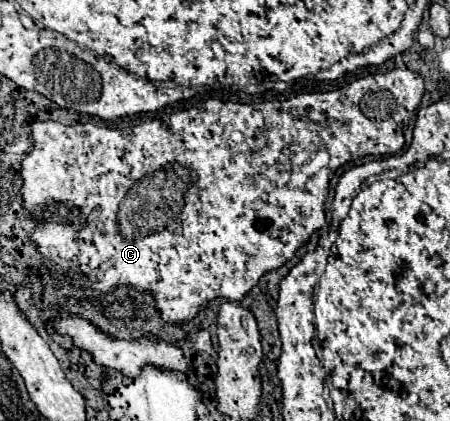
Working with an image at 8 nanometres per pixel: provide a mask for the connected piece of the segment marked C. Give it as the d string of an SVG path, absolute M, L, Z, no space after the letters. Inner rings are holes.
M397 68L387 74L377 74L377 76L365 76L341 90L333 92L311 92L311 94L301 94L285 102L259 102L259 104L239 104L239 102L221 102L217 98L209 98L197 108L183 110L183 112L173 112L161 120L151 120L137 126L128 128L112 128L105 126L95 126L95 124L75 124L75 126L65 126L57 122L35 122L31 126L33 132L33 150L25 156L23 160L23 204L25 208L33 214L39 216L41 208L49 202L59 202L59 204L69 204L77 206L81 212L75 214L75 218L67 218L61 224L43 224L39 226L31 238L37 242L37 250L45 260L51 260L57 270L67 272L67 280L77 286L101 290L101 292L111 292L117 284L131 284L137 290L149 290L155 296L155 304L161 310L161 318L167 322L187 322L195 318L195 314L207 306L209 300L213 298L227 298L227 300L241 300L257 282L259 278L285 264L299 246L303 246L309 236L315 232L328 227L325 216L325 203L329 192L329 178L331 172L335 172L341 164L347 164L351 160L363 158L363 156L385 156L385 154L395 154L401 150L405 138L403 138L403 126L407 118L415 118L415 110L423 98L423 78L417 72L411 72L409 68ZM241 132L243 140L237 142L233 140L233 134ZM303 150L319 152L325 150L329 154L329 164L327 168L321 168L308 182L301 188L289 188L287 182L291 178L291 172L299 170L305 162L309 162L309 154Z

